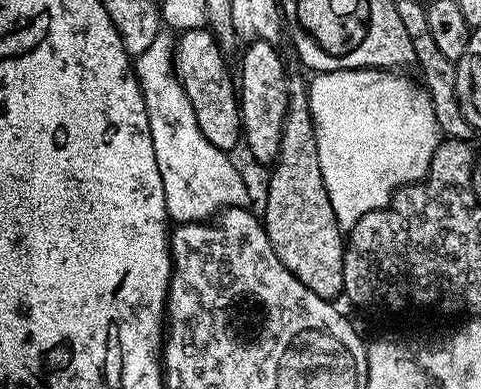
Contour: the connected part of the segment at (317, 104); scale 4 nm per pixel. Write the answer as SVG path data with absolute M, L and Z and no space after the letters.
M396 70L323 71L308 80L309 108L313 114L319 169L323 169L323 185L335 209L335 221L348 233L367 213L388 207L401 187L420 183L429 172L435 149L443 142L443 132L435 117L435 109L424 86L412 83L408 74Z

